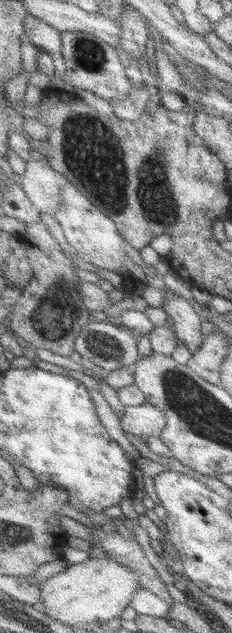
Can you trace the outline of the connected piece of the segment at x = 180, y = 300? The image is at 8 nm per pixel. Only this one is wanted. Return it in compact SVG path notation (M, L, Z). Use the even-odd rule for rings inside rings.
M172 290L168 291L168 300L163 307L171 316L171 324L178 338L196 354L205 343L202 332L204 317L200 309L190 304L183 295Z

